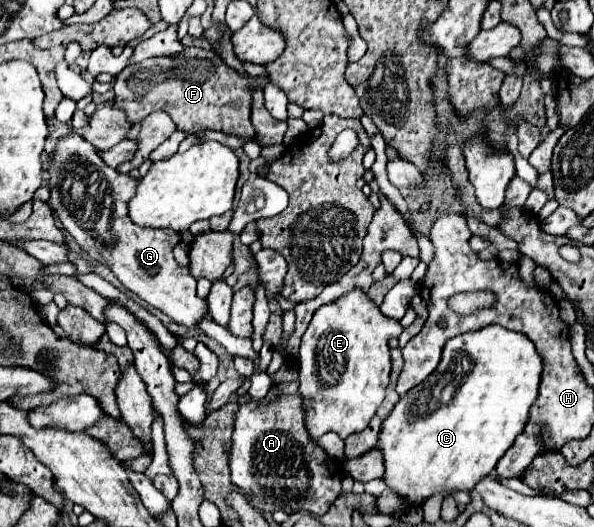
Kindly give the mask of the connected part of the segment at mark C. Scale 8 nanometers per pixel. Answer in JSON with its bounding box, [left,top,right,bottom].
[378,325,542,507]

